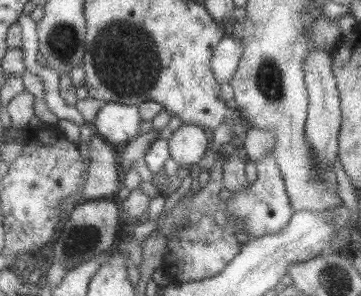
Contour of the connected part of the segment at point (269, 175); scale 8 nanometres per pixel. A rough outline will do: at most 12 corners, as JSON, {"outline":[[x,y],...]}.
{"outline":[[274,153],[228,211],[251,239],[280,233],[296,213]]}

